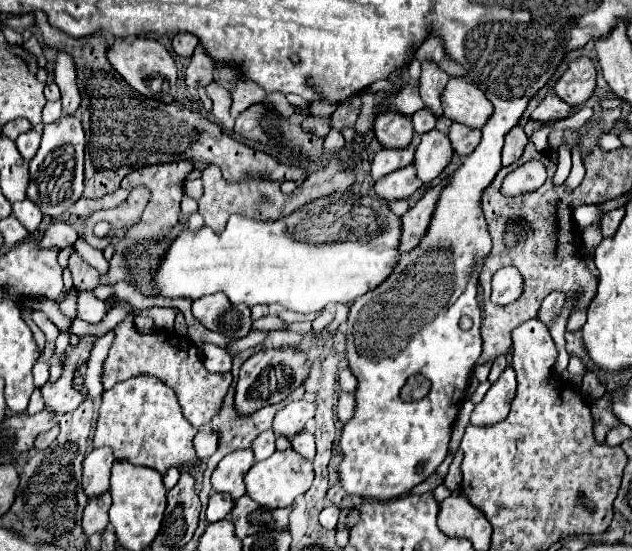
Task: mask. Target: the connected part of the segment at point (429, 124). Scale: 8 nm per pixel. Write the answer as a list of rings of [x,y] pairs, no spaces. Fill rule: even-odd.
[[[423,107],[423,109],[419,109],[419,111],[411,117],[411,121],[413,121],[415,131],[421,135],[421,133],[425,133],[425,131],[435,129],[437,117],[435,117],[435,113],[433,113],[433,111],[429,111],[427,107]]]

